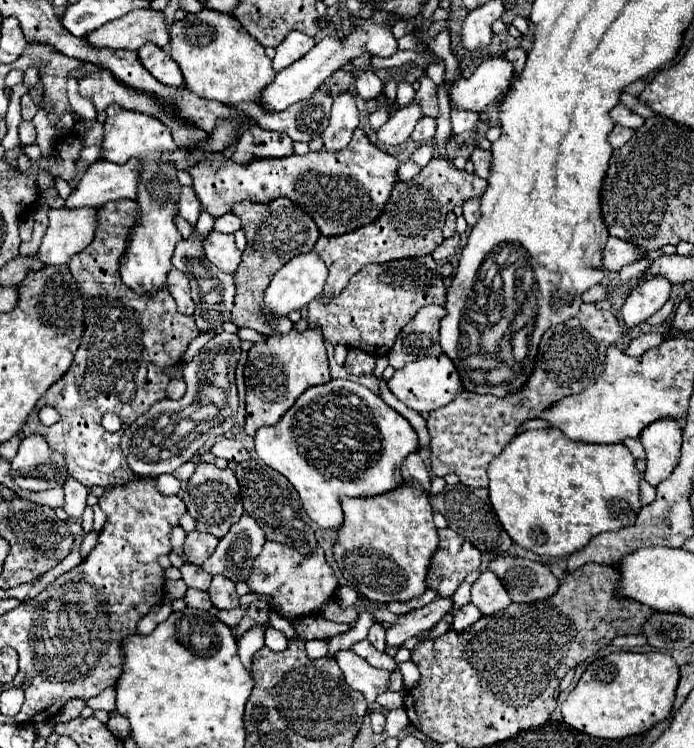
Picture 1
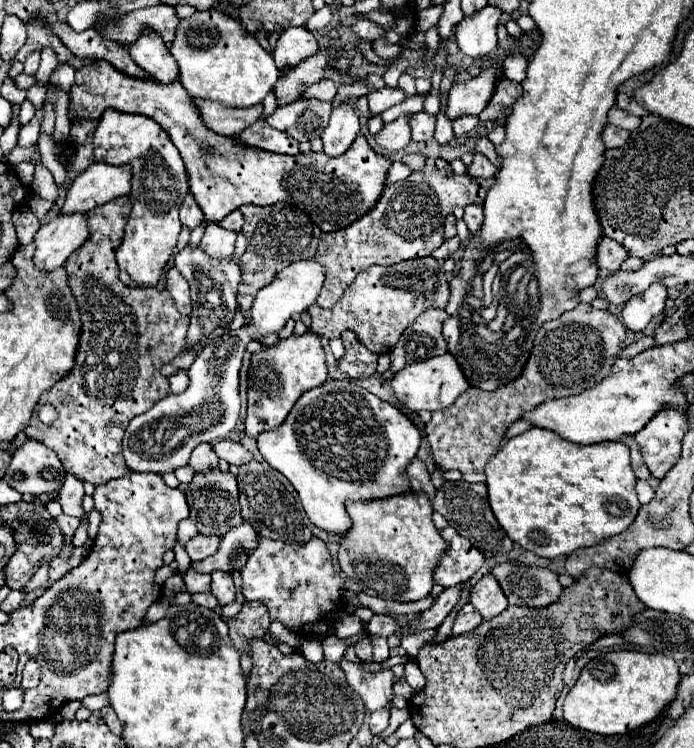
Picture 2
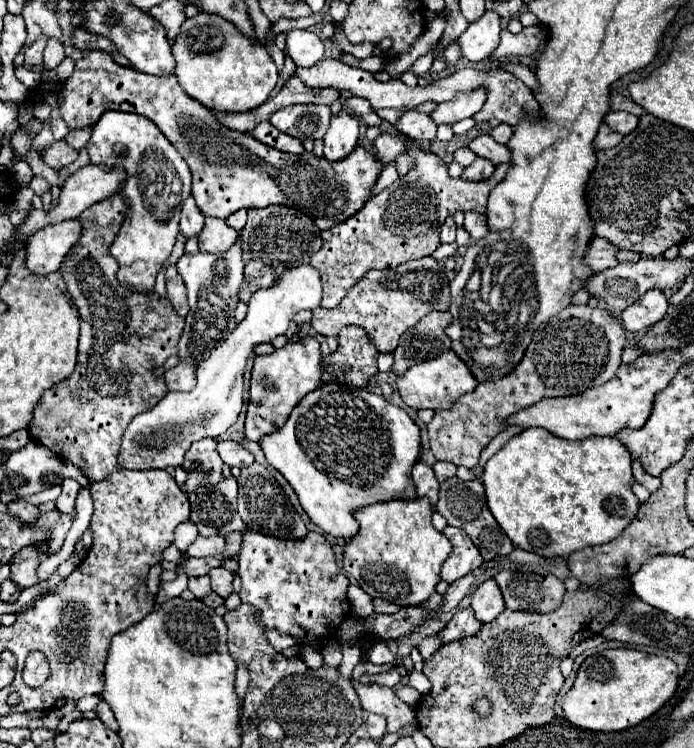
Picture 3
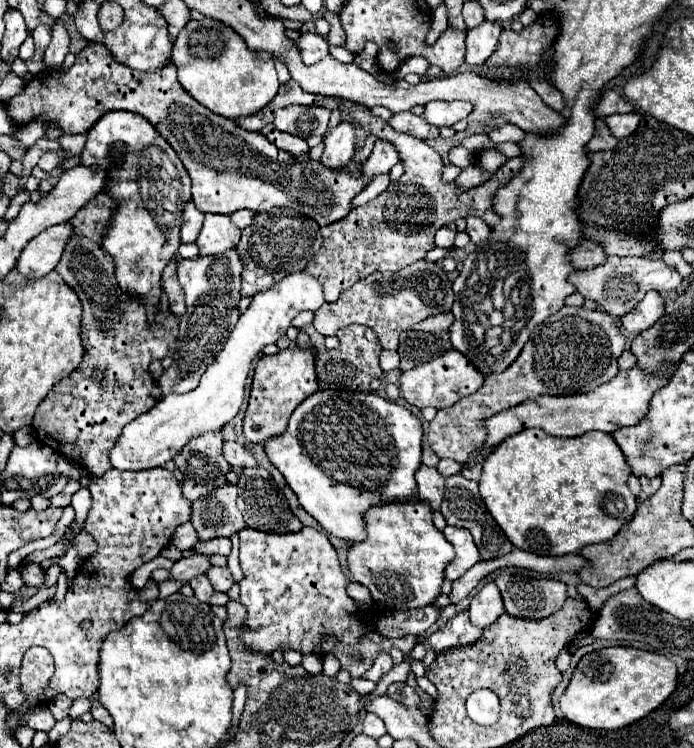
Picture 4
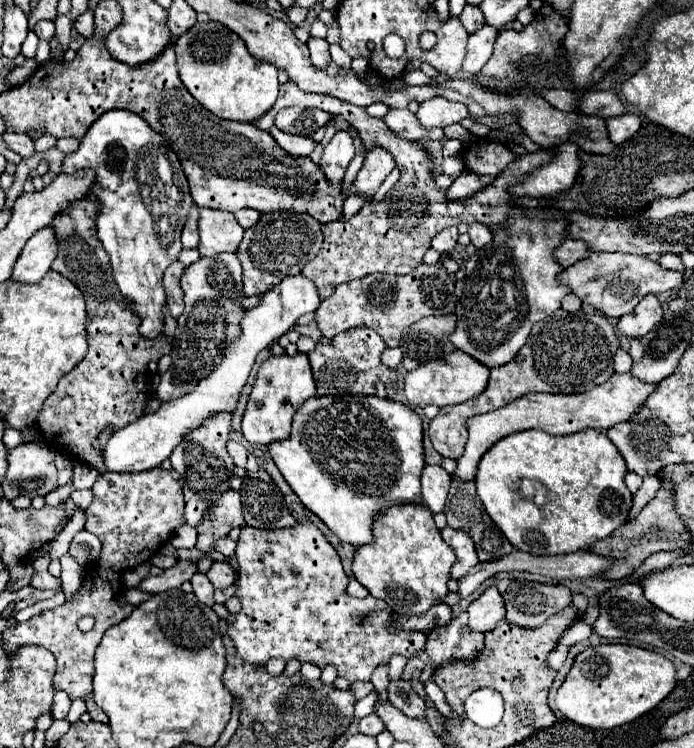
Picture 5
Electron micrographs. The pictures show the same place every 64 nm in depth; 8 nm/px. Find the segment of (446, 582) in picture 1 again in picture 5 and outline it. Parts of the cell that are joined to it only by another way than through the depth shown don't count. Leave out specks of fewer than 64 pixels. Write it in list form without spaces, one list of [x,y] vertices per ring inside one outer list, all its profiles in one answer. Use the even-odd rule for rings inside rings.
[[[450,526],[442,528],[442,538],[448,546],[452,546],[452,550],[456,552],[456,562],[450,568],[450,576],[452,578],[462,578],[472,566],[478,564],[478,556],[476,556],[476,548],[472,538],[468,536],[468,532],[464,530],[454,530]]]

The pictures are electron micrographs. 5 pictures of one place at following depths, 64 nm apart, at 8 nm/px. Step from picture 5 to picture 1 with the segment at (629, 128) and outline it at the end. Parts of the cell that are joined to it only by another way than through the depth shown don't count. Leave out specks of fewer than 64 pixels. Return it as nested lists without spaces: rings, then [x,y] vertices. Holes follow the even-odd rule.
[[[618,104],[612,112],[610,112],[612,120],[620,126],[626,126],[626,128],[640,128],[644,124],[644,118],[634,114],[630,108],[626,108],[624,104]]]

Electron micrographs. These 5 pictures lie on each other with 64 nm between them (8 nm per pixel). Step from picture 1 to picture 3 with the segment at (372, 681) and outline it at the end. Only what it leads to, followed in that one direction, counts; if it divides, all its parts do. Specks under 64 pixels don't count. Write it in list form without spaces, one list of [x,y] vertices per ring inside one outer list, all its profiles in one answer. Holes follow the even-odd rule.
[[[354,682],[354,688],[360,696],[360,702],[362,702],[362,708],[368,710],[368,712],[374,712],[374,714],[380,714],[380,716],[386,716],[388,718],[388,732],[398,732],[402,726],[406,724],[416,724],[416,714],[414,714],[414,708],[404,704],[392,688],[388,686],[380,686],[378,682],[368,682],[368,684],[362,684],[362,682]]]

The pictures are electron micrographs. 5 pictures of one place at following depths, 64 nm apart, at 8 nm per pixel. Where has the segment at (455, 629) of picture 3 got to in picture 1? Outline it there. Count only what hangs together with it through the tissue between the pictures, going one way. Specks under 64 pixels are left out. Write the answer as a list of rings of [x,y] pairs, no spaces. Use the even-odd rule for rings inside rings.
[[[464,604],[458,612],[456,612],[456,616],[454,616],[454,624],[452,624],[452,628],[456,628],[456,630],[466,630],[470,624],[474,624],[474,620],[478,620],[482,616],[482,612],[474,606],[474,604]]]

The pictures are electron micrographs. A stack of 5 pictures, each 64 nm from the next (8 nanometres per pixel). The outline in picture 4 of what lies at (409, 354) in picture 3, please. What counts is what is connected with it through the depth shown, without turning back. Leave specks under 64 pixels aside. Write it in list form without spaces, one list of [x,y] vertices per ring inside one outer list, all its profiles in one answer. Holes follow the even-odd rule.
[[[452,312],[428,316],[426,320],[414,324],[412,328],[400,334],[400,370],[406,372],[418,364],[430,362],[436,356],[452,350],[448,328],[454,322]]]

